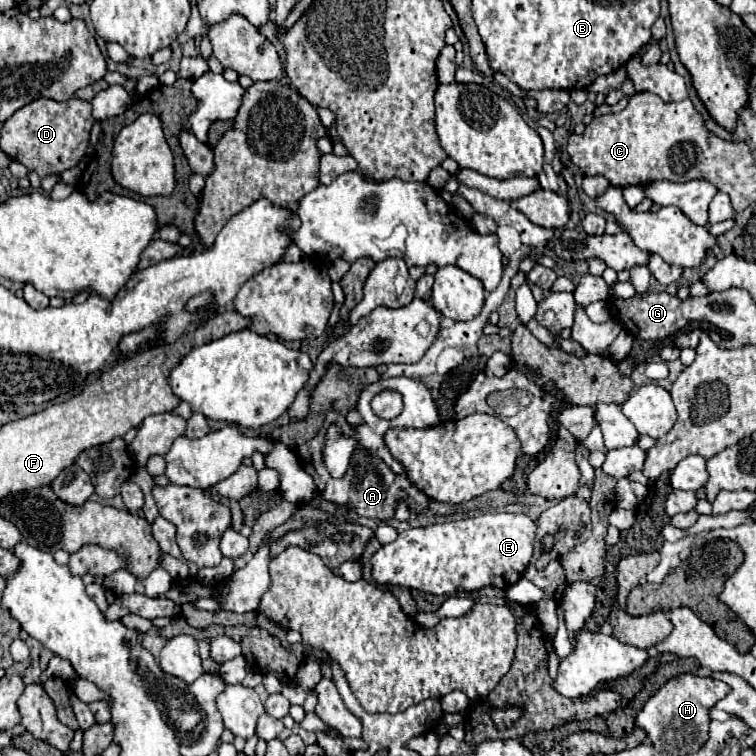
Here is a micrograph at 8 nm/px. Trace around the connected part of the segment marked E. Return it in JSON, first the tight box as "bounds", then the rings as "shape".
{"bounds":[371,513,537,595],"shape":[[[481,513],[475,517],[445,521],[427,527],[411,527],[399,533],[393,543],[381,545],[381,549],[371,557],[371,573],[379,587],[405,587],[417,589],[431,595],[455,595],[457,589],[477,591],[485,585],[495,585],[499,589],[513,587],[525,573],[535,547],[537,523],[525,513]]]}

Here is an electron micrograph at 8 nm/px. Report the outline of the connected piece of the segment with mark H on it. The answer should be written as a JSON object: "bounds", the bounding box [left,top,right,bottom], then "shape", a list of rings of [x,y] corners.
{"bounds":[635,673,729,755],"shape":[[[691,673],[677,675],[659,687],[655,695],[647,699],[643,709],[635,717],[635,725],[647,733],[651,745],[665,755],[695,753],[709,735],[709,709],[729,693],[729,687],[711,677],[699,677]]]}

